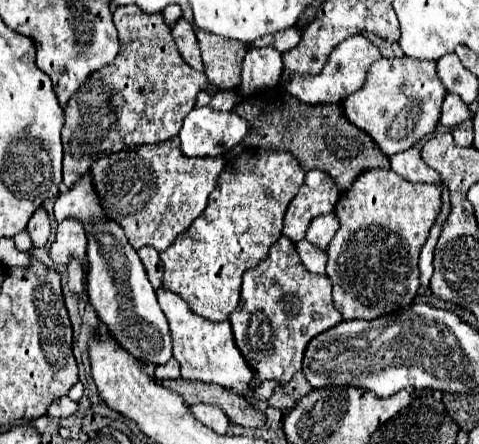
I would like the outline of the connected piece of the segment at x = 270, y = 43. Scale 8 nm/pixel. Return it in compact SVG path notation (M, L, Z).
M288 27L288 31L280 31L276 35L266 35L258 41L252 43L252 47L274 47L280 53L290 51L290 47L296 47L296 43L300 43L300 27Z

